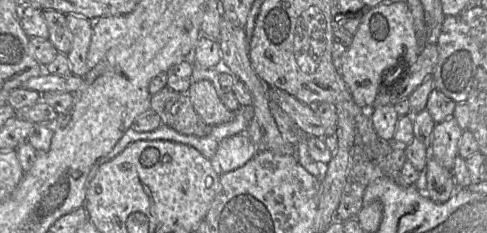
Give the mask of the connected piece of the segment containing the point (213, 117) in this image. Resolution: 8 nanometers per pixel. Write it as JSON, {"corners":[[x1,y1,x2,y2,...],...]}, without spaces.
{"corners":[[208,80,192,83,188,96,196,113,210,127,230,122,235,117,235,112,226,108]]}

